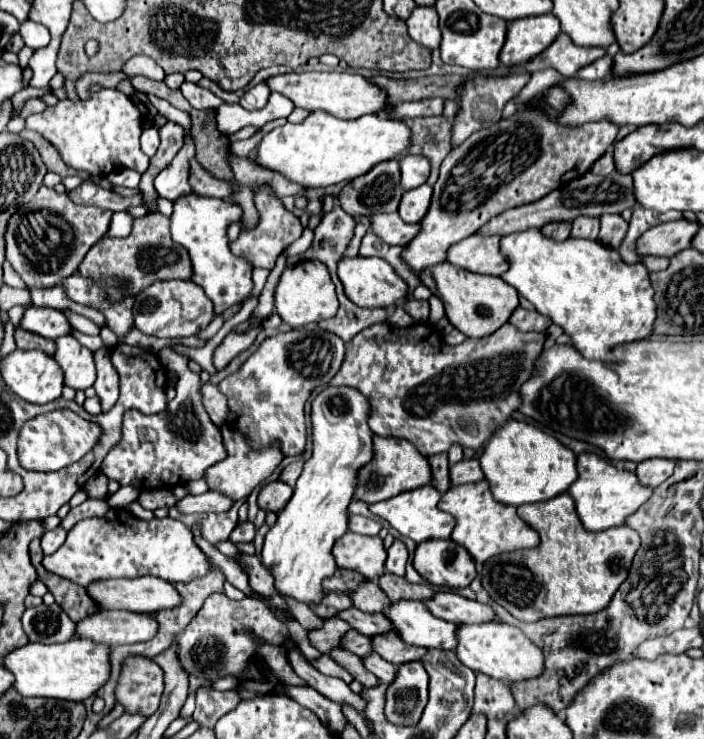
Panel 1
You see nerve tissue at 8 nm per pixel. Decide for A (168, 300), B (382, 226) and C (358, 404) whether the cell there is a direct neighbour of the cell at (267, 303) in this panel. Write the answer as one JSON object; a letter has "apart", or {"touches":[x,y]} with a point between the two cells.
{"A":"apart","B":"apart","C":"apart"}

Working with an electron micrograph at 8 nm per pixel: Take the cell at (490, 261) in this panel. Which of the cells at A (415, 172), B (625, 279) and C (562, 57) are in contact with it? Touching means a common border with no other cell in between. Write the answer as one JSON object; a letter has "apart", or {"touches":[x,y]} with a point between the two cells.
{"A":"apart","B":{"touches":[504,255]},"C":"apart"}

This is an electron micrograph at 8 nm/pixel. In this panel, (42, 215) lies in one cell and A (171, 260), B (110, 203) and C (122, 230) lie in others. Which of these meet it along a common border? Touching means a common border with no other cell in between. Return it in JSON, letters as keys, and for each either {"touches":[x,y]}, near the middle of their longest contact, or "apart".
{"A":{"touches":[87,253]},"B":{"touches":[88,205]},"C":{"touches":[109,224]}}

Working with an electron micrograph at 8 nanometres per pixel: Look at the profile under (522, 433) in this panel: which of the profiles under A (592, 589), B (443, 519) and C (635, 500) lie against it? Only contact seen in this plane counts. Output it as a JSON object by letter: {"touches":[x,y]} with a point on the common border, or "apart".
{"A":{"touches":[542,501]},"B":"apart","C":{"touches":[577,474]}}

